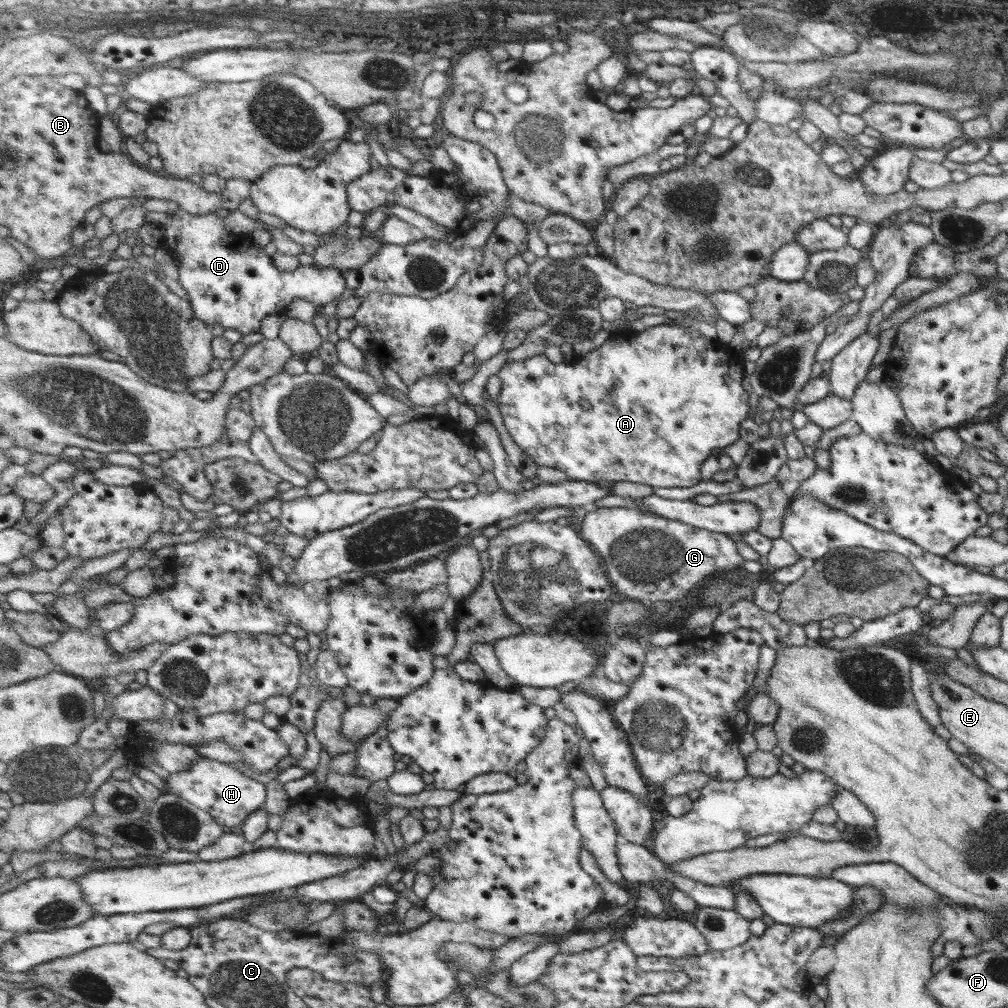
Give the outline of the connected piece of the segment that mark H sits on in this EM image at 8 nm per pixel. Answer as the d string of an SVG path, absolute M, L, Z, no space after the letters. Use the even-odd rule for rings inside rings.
M204 757L196 760L196 763L191 770L172 774L166 781L164 793L172 793L188 799L192 804L212 814L222 826L230 828L241 827L248 817L266 804L268 792L263 782L252 780L242 772L229 767L226 762L216 759Z

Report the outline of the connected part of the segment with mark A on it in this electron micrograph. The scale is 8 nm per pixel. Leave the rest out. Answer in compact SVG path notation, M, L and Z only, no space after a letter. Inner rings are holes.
M660 324L649 327L645 331L635 331L630 328L614 333L614 338L608 339L602 347L594 349L587 355L577 354L571 364L554 363L548 356L540 355L535 358L506 364L499 372L503 381L499 394L499 405L504 415L505 424L514 436L514 440L535 458L539 466L552 466L567 472L571 479L592 481L597 483L626 482L647 484L656 488L692 488L700 482L700 466L716 448L724 448L738 440L740 422L746 420L748 412L748 394L742 388L742 360L736 358L730 350L729 344L720 344L718 338L706 340L696 328L682 324ZM584 400L588 400L592 407L584 408Z

